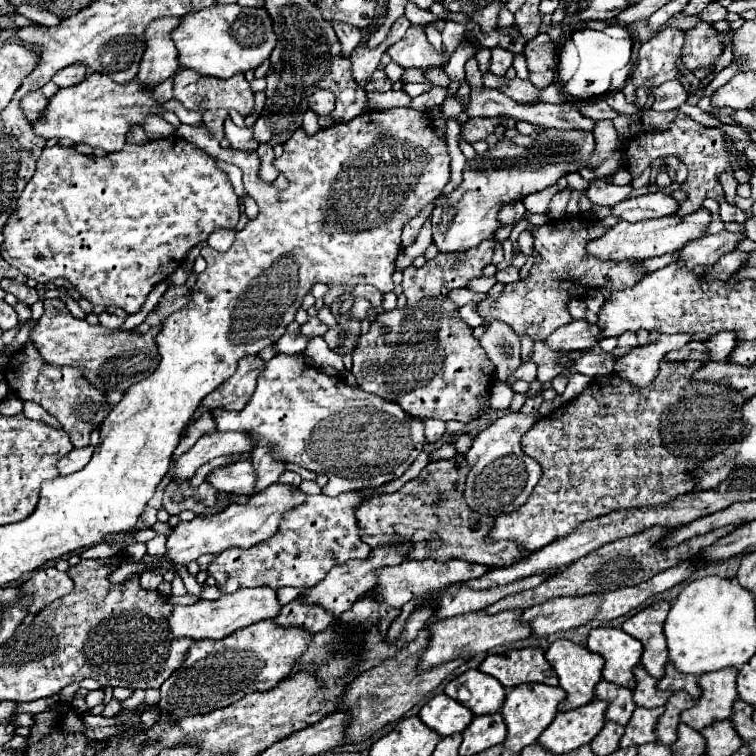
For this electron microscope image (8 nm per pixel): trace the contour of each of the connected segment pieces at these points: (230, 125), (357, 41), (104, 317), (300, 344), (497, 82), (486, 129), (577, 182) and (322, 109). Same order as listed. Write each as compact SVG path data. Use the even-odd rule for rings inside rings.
M229 117L225 119L225 137L231 141L233 149L255 151L259 143L254 139L252 127L237 127Z
M333 23L335 27L335 33L341 41L341 55L343 57L349 57L351 51L363 43L363 31L357 29L357 27L349 27L345 23Z
M108 312L98 315L98 320L101 325L109 327L110 329L120 328L125 321L124 318Z
M299 331L299 333L285 333L279 341L277 341L277 351L279 353L287 353L287 355L295 355L295 353L301 353L305 351L309 339Z
M485 73L483 75L483 85L485 87L493 87L499 89L501 93L505 93L507 97L511 97L517 103L527 103L527 105L535 105L539 103L539 91L537 87L533 87L531 81L521 81L521 79L505 79L505 77L495 77L493 73Z
M473 117L463 125L461 131L461 139L465 139L467 143L477 141L477 139L485 139L489 133L493 133L495 125L499 123L499 119L485 119L485 117Z
M570 173L566 179L570 188L577 192L588 189L591 184L591 181L583 179L579 173Z
M317 91L317 95L313 95L313 99L309 99L309 109L315 115L329 115L335 107L335 97L331 91Z

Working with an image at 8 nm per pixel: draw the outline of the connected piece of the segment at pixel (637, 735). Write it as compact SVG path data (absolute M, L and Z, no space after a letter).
M637 707L629 725L625 727L621 747L631 747L631 745L643 745L643 743L649 743L649 741L657 741L655 725L657 725L659 717L663 715L663 711L665 711L665 707L657 707L657 709Z

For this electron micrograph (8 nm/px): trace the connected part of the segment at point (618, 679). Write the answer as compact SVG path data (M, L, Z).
M597 627L589 633L587 647L605 659L603 679L627 689L635 689L633 667L639 663L643 645L623 629Z

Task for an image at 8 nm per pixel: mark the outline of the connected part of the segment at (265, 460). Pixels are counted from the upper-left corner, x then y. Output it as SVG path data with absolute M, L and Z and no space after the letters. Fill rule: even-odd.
M271 445L253 449L251 459L253 459L253 465L257 465L257 487L259 487L259 491L277 483L277 479L285 471L285 461L273 457Z

